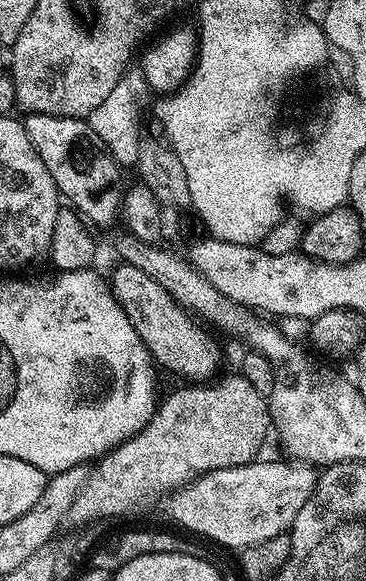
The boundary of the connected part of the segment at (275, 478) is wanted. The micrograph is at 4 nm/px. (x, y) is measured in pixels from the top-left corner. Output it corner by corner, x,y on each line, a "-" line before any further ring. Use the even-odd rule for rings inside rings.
255,459
246,465
205,473
173,494
168,503
171,515
184,528
203,533
208,540
227,545
235,551
287,532
294,524
300,507
308,503
318,482
319,470
293,459
262,460

